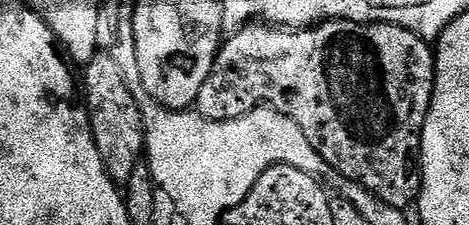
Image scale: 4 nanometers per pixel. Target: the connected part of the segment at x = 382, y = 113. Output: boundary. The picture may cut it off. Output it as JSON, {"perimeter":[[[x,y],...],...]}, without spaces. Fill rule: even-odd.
{"perimeter":[[[332,18],[328,22],[317,22],[314,26],[303,28],[285,28],[280,24],[273,24],[263,20],[253,20],[241,25],[237,34],[232,34],[223,39],[220,50],[216,54],[214,64],[210,68],[210,76],[206,76],[206,84],[202,84],[196,97],[195,113],[208,122],[225,122],[241,118],[257,108],[271,108],[280,114],[285,114],[298,128],[302,128],[302,136],[310,140],[314,152],[330,164],[346,180],[354,180],[362,188],[366,188],[378,200],[387,206],[408,208],[420,197],[420,137],[426,124],[428,109],[432,103],[432,93],[436,87],[436,56],[433,47],[425,39],[414,32],[389,22],[347,22],[341,18]]]}

